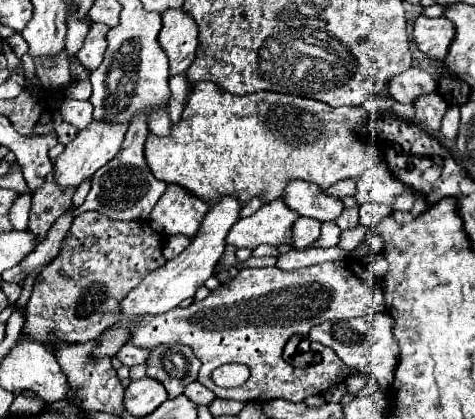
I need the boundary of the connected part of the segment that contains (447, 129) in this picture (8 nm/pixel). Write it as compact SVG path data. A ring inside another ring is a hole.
M449 105L443 121L441 121L441 133L447 137L447 139L455 139L457 137L457 127L459 127L459 109L457 105Z

